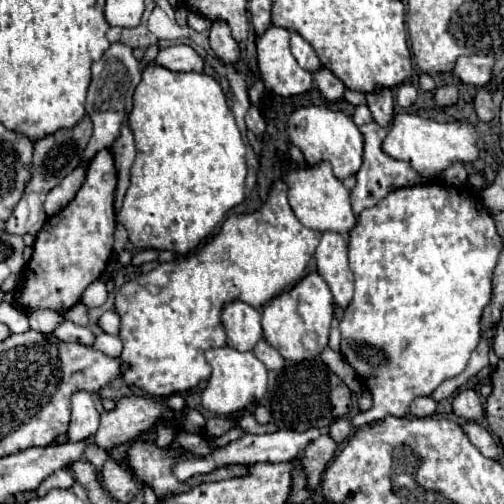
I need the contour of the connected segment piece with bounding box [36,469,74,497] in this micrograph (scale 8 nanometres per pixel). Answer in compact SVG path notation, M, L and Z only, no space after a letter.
M60 469L60 471L52 473L48 479L44 479L44 481L40 483L40 487L36 489L36 493L38 493L38 497L44 497L44 495L46 495L50 489L54 489L54 487L72 489L72 485L74 485L74 477L70 475L70 471Z

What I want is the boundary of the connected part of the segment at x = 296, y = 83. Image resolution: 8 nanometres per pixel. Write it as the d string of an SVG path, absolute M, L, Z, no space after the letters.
M268 27L268 31L258 37L258 71L262 73L264 85L268 91L280 97L292 97L292 95L302 95L312 87L312 73L302 69L298 61L294 59L290 51L290 33L282 27Z

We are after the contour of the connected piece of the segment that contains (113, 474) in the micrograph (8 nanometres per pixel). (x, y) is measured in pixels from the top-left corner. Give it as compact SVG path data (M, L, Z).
M110 457L102 469L102 485L104 489L118 501L128 503L136 495L136 481L132 481L132 475L126 475L126 471Z

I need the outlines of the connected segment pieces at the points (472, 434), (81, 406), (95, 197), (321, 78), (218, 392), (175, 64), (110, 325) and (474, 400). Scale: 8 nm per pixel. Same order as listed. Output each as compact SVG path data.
M466 423L466 425L464 425L464 431L466 431L470 443L472 443L484 457L494 459L494 461L498 459L496 441L494 441L494 437L492 437L482 425L478 425L478 423Z
M78 391L70 399L72 403L72 419L68 429L68 439L82 441L90 437L98 429L98 411L94 407L94 399L86 391Z
M108 149L100 151L86 169L86 181L76 197L56 215L48 217L42 231L36 235L33 255L22 271L22 285L16 291L14 307L22 313L36 309L66 311L74 307L84 289L96 281L112 255L112 241L116 229L114 217L116 167Z
M320 67L318 71L314 71L314 81L316 81L320 93L322 93L328 101L338 101L338 99L342 99L346 87L344 87L344 83L342 83L332 71L328 71L326 67Z
M232 347L208 349L206 361L212 367L212 375L208 379L206 389L202 391L202 407L216 415L236 415L246 411L250 405L258 403L266 395L266 379L268 371L264 363L260 363L254 353L240 353Z
M188 45L166 47L158 51L156 63L170 71L202 71L202 57Z
M106 311L100 317L100 327L106 333L110 333L110 335L118 335L118 331L120 331L120 317L116 315L116 311Z
M460 391L452 401L454 413L466 421L480 421L484 417L484 407L474 391Z

